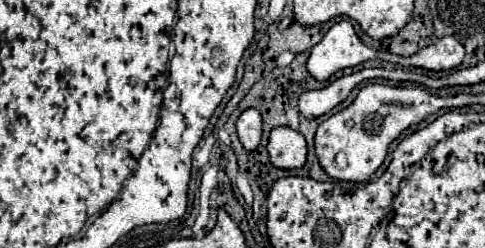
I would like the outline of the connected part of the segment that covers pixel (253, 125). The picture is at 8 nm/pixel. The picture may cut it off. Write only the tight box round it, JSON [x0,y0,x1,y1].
[237,109,261,151]

